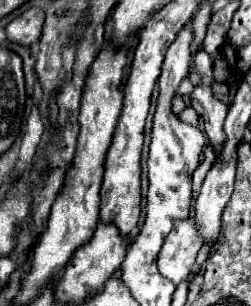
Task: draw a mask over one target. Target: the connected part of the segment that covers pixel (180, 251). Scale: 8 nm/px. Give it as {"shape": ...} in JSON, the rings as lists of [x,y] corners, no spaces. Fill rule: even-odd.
{"shape":[[[193,220],[177,222],[159,252],[159,274],[179,286],[191,272],[197,252],[201,248],[201,238],[193,226]]]}

